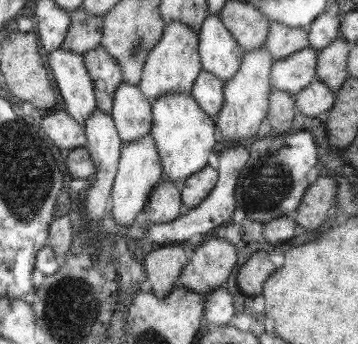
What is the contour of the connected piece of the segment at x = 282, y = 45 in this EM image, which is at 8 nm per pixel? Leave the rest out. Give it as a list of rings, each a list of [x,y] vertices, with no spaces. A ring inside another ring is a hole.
[[[272,21],[267,31],[267,39],[263,43],[264,49],[272,55],[272,61],[280,61],[282,57],[288,57],[292,53],[299,52],[307,47],[307,28],[296,29],[296,27],[286,27],[282,23]]]

